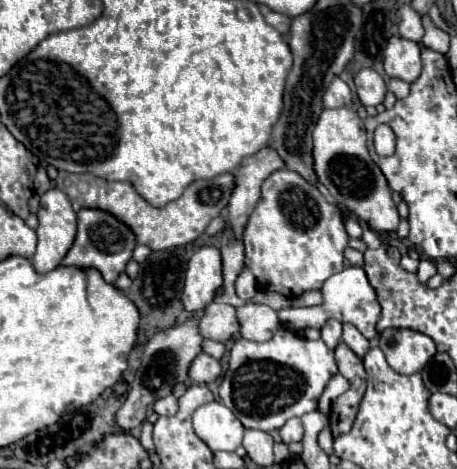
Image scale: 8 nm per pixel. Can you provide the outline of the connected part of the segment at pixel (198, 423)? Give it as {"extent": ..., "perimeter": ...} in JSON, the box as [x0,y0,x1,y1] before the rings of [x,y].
{"extent":[193,401,245,451],"perimeter":[[[221,401],[201,405],[193,413],[193,429],[211,451],[235,451],[245,433],[241,421]]]}

